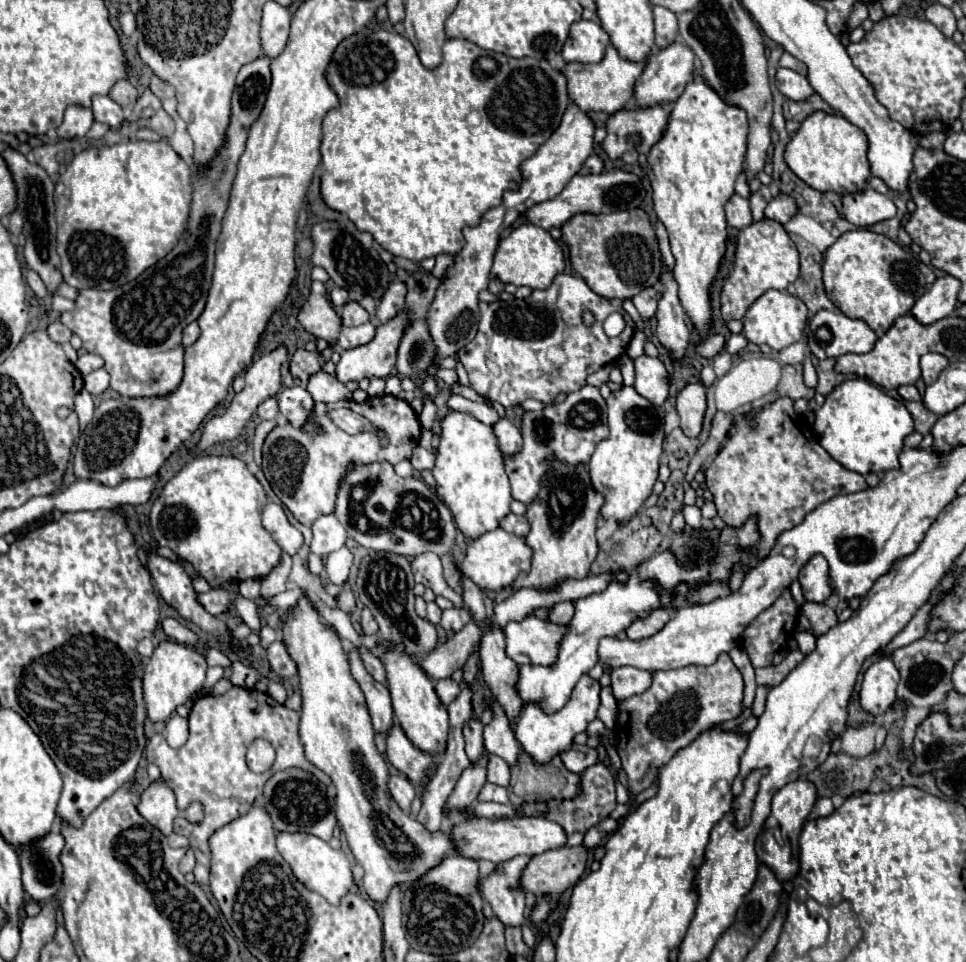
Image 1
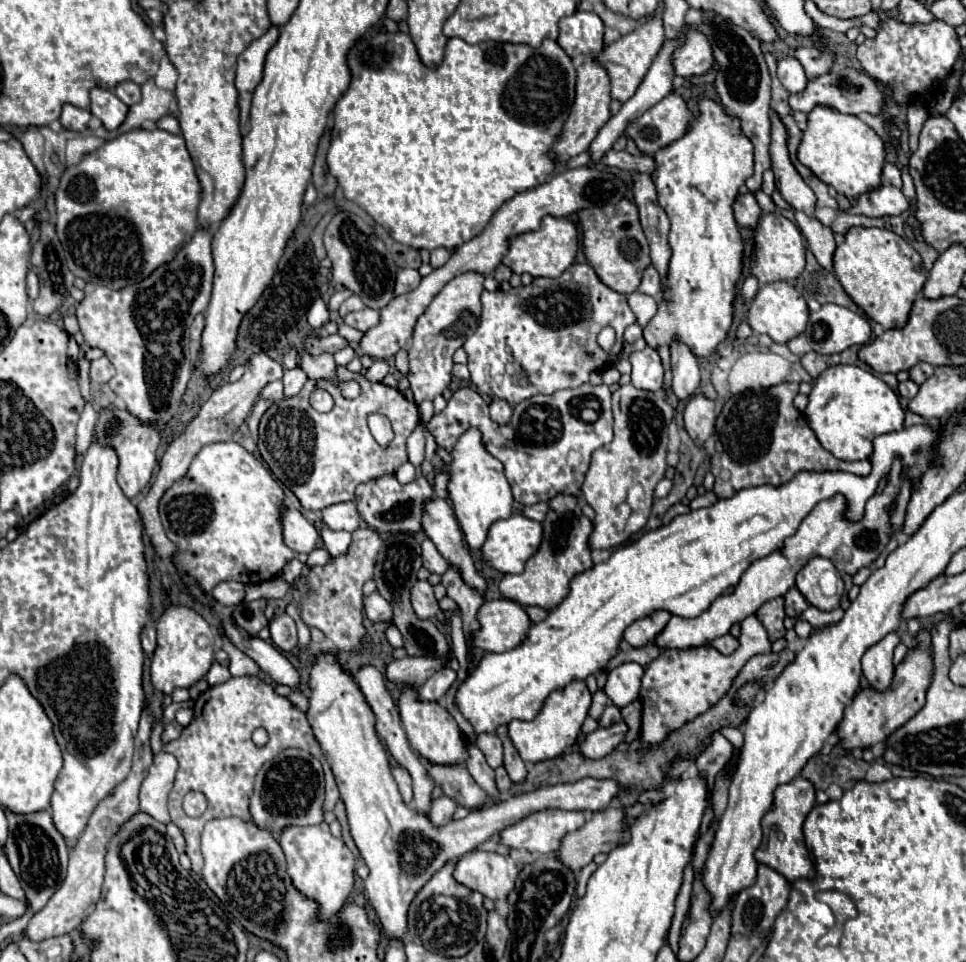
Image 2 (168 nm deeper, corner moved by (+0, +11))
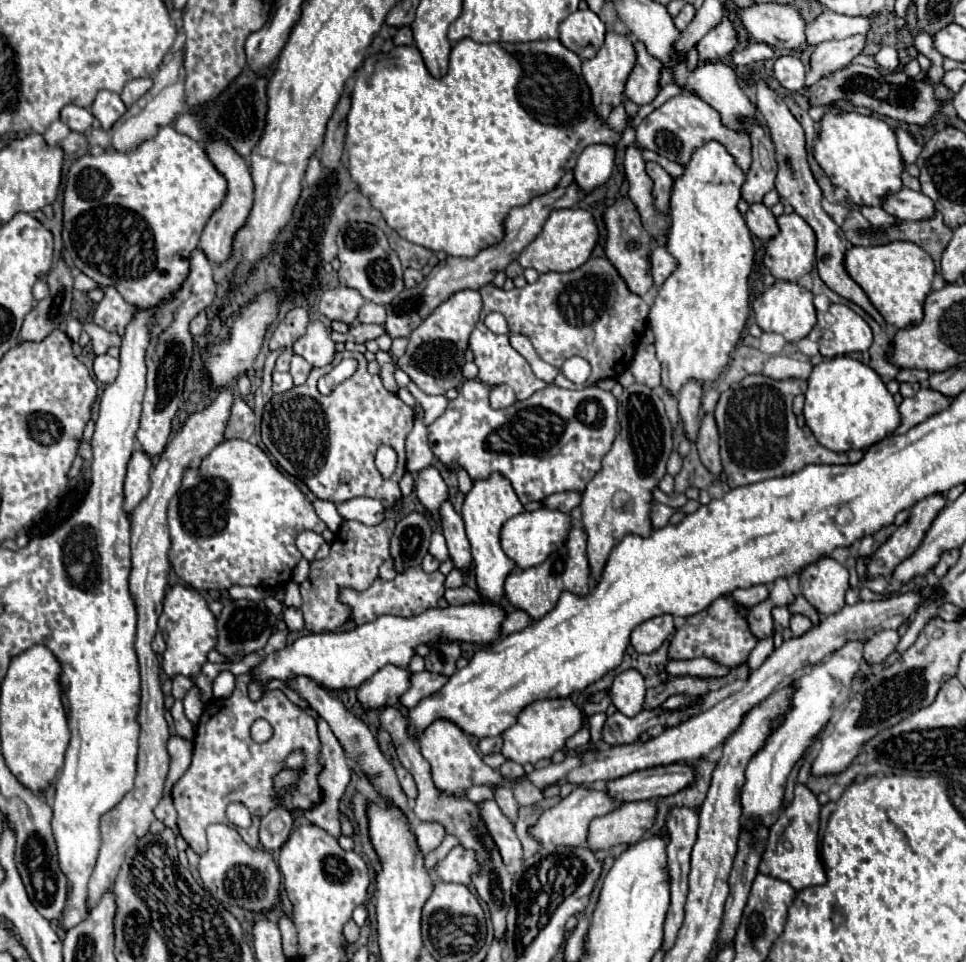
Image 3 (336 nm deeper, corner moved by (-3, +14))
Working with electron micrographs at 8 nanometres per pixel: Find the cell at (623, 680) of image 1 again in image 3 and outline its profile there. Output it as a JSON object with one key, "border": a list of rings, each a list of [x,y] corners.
{"border":[[[639,670],[621,672],[611,686],[611,700],[617,710],[625,716],[635,716],[643,708],[645,698],[645,680]]]}

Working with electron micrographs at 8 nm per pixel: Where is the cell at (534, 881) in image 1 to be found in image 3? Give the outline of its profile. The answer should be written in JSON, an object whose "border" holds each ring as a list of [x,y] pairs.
{"border":[[[623,802],[589,824],[587,846],[591,852],[599,852],[619,844],[633,844],[643,838],[643,834],[653,826],[653,820],[655,802]]]}

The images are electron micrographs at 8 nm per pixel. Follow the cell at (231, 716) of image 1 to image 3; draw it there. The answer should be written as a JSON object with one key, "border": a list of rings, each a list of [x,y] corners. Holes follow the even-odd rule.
{"border":[[[241,674],[235,680],[235,690],[229,698],[213,698],[205,704],[203,716],[197,724],[197,734],[193,738],[193,758],[191,766],[185,770],[185,774],[175,782],[173,786],[173,802],[177,810],[177,824],[179,832],[185,838],[185,842],[193,848],[195,854],[203,856],[207,848],[205,840],[205,828],[213,822],[227,824],[225,810],[231,802],[243,802],[251,812],[251,826],[245,830],[239,830],[243,840],[249,846],[259,848],[257,828],[259,818],[275,806],[273,796],[273,774],[283,764],[283,758],[295,748],[303,748],[307,754],[307,774],[303,774],[303,782],[299,782],[299,790],[295,790],[295,798],[291,798],[291,806],[299,810],[311,810],[315,808],[321,798],[321,786],[319,786],[319,774],[323,766],[319,764],[321,754],[321,742],[317,738],[317,724],[315,718],[307,716],[303,710],[299,710],[281,690],[265,692],[259,700],[249,698],[249,684],[253,682],[251,674]],[[257,720],[271,720],[275,724],[275,732],[271,740],[257,744],[249,728]]]}

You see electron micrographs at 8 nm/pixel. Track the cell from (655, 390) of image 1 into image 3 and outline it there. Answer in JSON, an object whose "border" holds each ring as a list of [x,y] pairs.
{"border":[[[639,344],[635,350],[635,356],[631,360],[629,370],[633,372],[635,382],[645,384],[649,388],[661,386],[661,366],[659,366],[659,360],[655,356],[655,346]]]}

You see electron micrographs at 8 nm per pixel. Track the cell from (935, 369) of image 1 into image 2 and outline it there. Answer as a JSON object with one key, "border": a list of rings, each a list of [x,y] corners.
{"border":[[[918,363],[918,365],[914,365],[908,373],[910,373],[910,379],[912,379],[914,383],[922,385],[928,377],[932,377],[934,367],[932,367],[932,365],[928,365],[928,363]]]}

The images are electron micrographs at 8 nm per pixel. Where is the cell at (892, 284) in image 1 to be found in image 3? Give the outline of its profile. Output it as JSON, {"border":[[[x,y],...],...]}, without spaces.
{"border":[[[903,240],[879,246],[853,246],[845,254],[845,270],[863,288],[887,324],[909,328],[923,320],[923,300],[931,292],[935,264],[921,246]]]}

